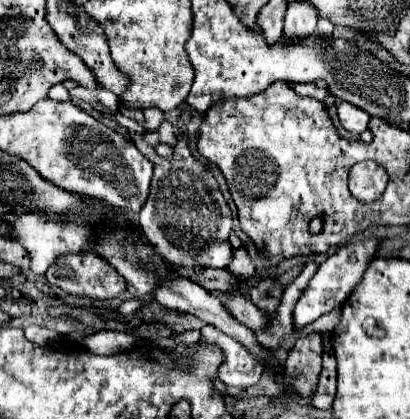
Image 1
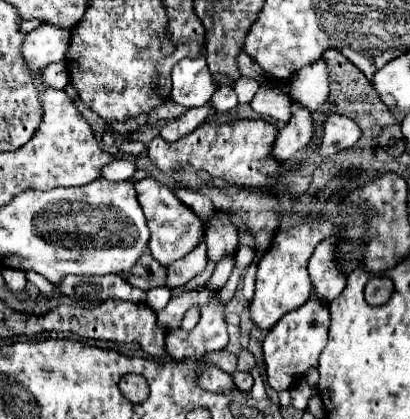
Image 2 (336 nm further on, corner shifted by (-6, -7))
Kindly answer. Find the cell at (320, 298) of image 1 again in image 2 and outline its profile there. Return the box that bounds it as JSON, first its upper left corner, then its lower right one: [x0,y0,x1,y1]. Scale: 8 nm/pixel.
[262,299,330,391]

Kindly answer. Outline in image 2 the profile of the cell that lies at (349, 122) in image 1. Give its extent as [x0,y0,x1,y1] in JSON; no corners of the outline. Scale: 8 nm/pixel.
[320,115,360,155]

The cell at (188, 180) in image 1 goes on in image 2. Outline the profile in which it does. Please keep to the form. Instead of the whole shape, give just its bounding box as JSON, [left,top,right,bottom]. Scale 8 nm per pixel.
[166,239,208,289]

